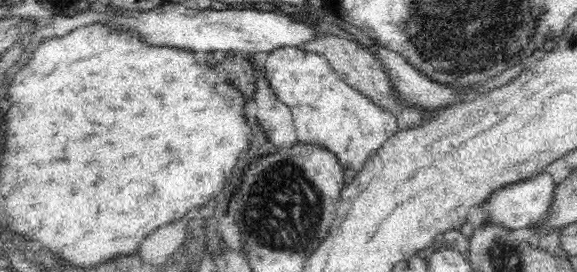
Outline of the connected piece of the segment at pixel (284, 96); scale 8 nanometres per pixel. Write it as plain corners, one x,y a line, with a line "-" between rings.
291,46
273,49
268,53
264,69
277,99
291,108
299,137
305,135
307,143
309,139
311,141
315,139
315,145
326,147
334,153
342,167
351,167
353,171
359,173
363,169
365,160
399,130
393,113
375,105
367,96
347,85
346,81
339,79
330,63
321,54
305,52
301,48

